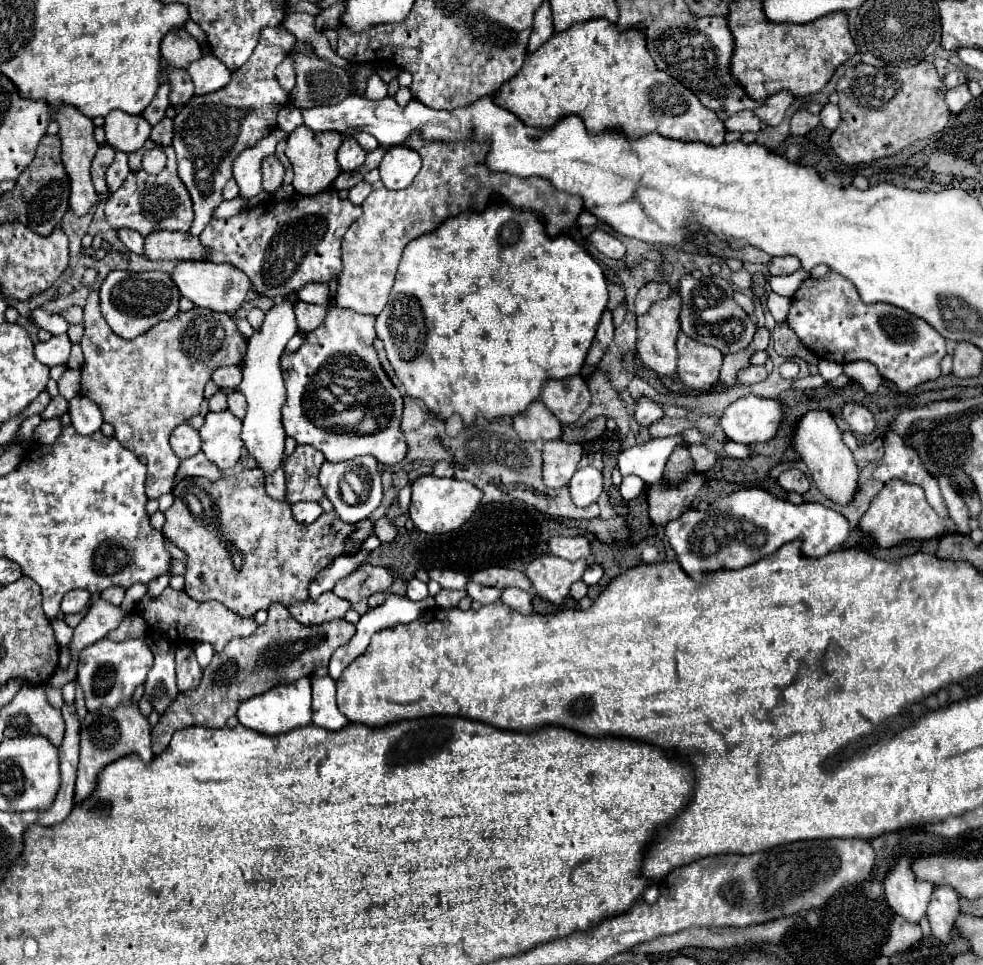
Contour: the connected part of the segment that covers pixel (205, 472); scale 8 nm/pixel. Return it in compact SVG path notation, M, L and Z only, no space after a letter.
M199 452L193 458L181 460L179 470L177 470L175 484L179 484L179 480L183 480L183 478L195 478L195 476L203 476L203 478L209 478L209 480L217 480L217 478L221 478L221 470L217 466L213 466L213 462L209 462L205 458L205 454Z

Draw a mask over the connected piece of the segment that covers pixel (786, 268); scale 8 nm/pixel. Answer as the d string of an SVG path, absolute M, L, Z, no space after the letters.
M775 256L769 264L767 270L771 276L781 276L781 274L793 274L795 270L799 270L801 264L797 258L793 256Z

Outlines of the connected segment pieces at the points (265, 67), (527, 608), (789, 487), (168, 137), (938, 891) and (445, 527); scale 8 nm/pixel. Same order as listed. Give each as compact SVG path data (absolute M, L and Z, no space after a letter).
M285 26L263 28L259 44L251 58L233 70L231 82L211 94L193 96L175 116L175 152L179 178L193 200L193 224L189 234L199 236L207 222L213 218L213 208L223 202L223 186L231 178L235 156L261 140L269 130L277 128L277 112L289 102L287 92L275 78L275 68L287 58L297 40Z
M505 588L501 594L501 602L519 610L521 614L531 614L533 612L533 594L525 592L525 590L517 590L517 588Z
M787 470L783 472L779 478L777 478L779 486L783 486L783 490L787 492L799 492L799 494L805 494L810 488L810 482L801 472L801 470Z
M163 118L159 124L153 126L151 130L151 140L159 146L171 146L173 140L173 120L171 118Z
M935 886L933 898L927 906L927 918L931 924L931 932L941 942L951 940L953 922L959 916L959 896L951 886Z
M421 476L413 484L413 498L409 506L409 518L413 520L415 528L427 534L445 534L451 530L459 530L475 510L481 506L483 492L473 484L457 478L437 478L437 476Z

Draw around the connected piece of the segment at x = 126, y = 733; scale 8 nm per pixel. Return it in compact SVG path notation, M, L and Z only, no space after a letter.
M129 700L125 706L117 708L101 708L97 712L87 712L81 728L81 758L77 770L77 784L75 784L75 800L85 800L93 794L97 786L97 774L121 756L139 754L143 762L153 760L151 752L151 726L149 720L141 714L137 702Z

